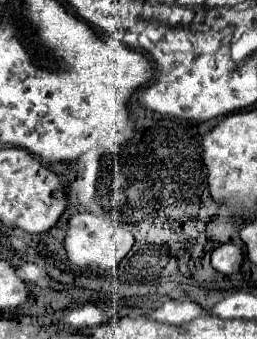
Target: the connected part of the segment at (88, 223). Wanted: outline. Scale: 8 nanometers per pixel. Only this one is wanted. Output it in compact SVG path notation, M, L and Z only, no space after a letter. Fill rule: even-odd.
M75 214L69 220L65 250L67 250L69 260L77 266L95 266L109 270L115 268L127 256L133 242L135 242L133 234L125 230L123 226L119 226L115 220L107 220L95 214Z

